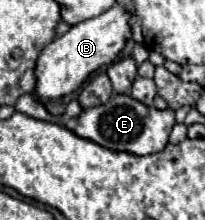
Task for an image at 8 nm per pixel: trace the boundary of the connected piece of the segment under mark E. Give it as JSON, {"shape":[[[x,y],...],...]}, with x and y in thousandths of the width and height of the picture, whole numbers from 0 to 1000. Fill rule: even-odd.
{"shape":[[[551,423],[522,477],[444,486],[395,514],[366,605],[385,623],[444,632],[522,677],[629,686],[659,705],[737,705],[737,695],[776,695],[805,677],[844,568],[854,568],[854,514],[834,495],[776,505],[756,486],[698,477],[688,459],[659,459],[629,432]]]}

